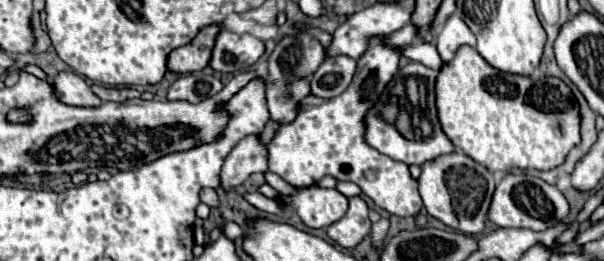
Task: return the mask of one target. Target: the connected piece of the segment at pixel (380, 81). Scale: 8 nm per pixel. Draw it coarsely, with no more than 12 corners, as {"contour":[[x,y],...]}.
{"contour":[[408,23],[334,99],[304,97],[268,145],[296,189],[352,181],[390,215],[422,209],[408,165],[364,141]]}

